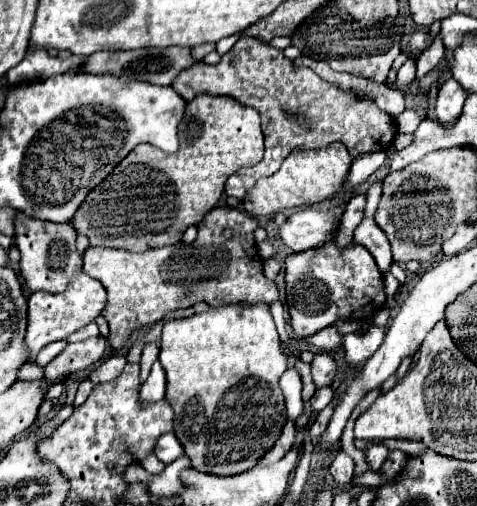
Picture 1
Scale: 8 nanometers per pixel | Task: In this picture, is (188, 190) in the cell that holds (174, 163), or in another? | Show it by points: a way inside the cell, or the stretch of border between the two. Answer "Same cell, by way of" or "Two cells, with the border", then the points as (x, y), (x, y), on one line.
Same cell, by way of (180, 178)

